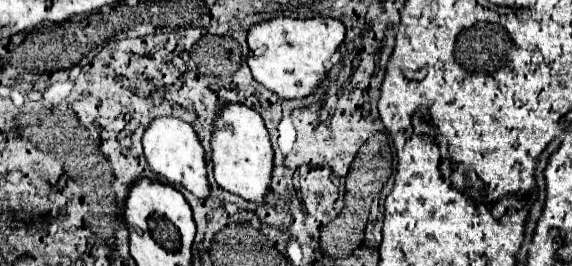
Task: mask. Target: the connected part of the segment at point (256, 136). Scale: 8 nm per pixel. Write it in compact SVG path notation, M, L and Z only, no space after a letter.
M228 105L214 121L216 131L212 137L212 161L214 161L214 179L216 183L240 195L252 203L264 203L266 197L272 193L272 171L274 171L274 149L270 145L270 135L264 127L262 117L246 107L246 105Z

